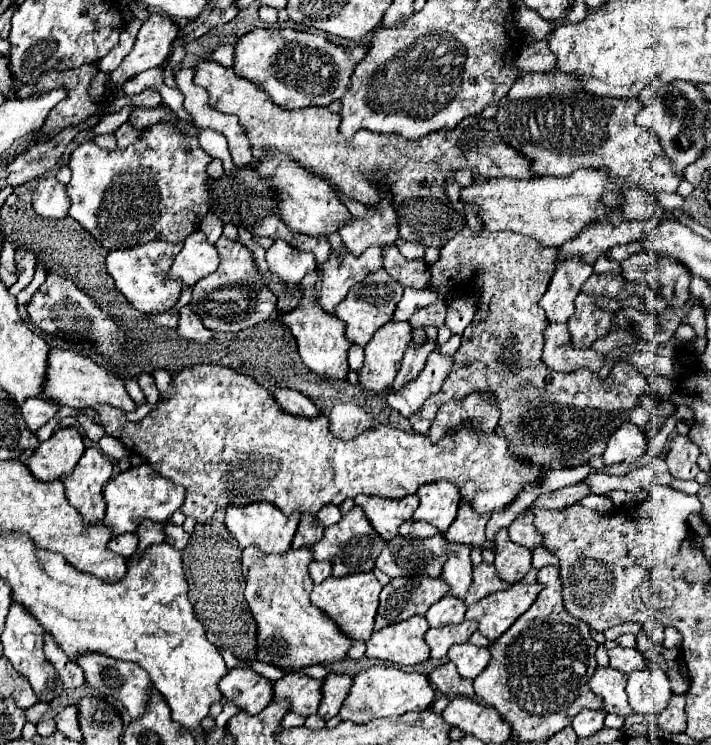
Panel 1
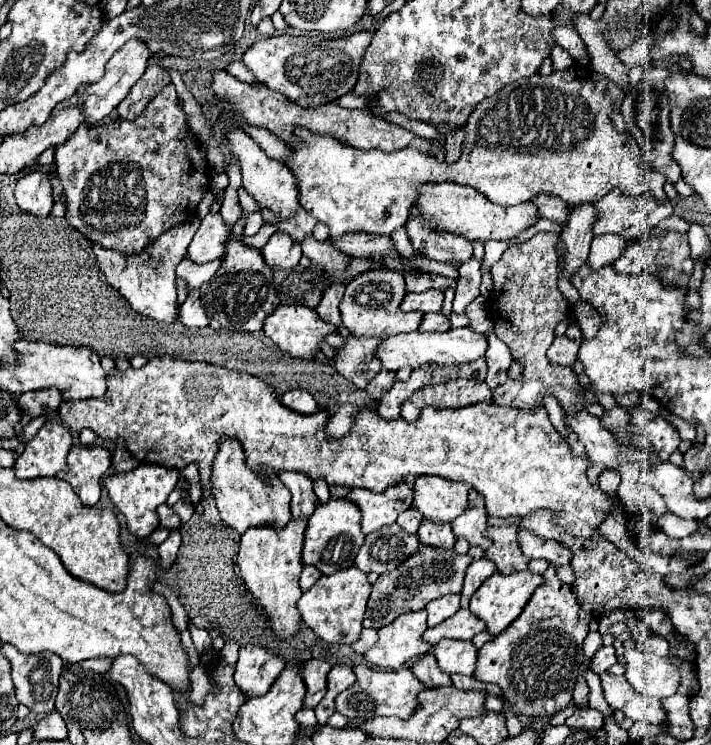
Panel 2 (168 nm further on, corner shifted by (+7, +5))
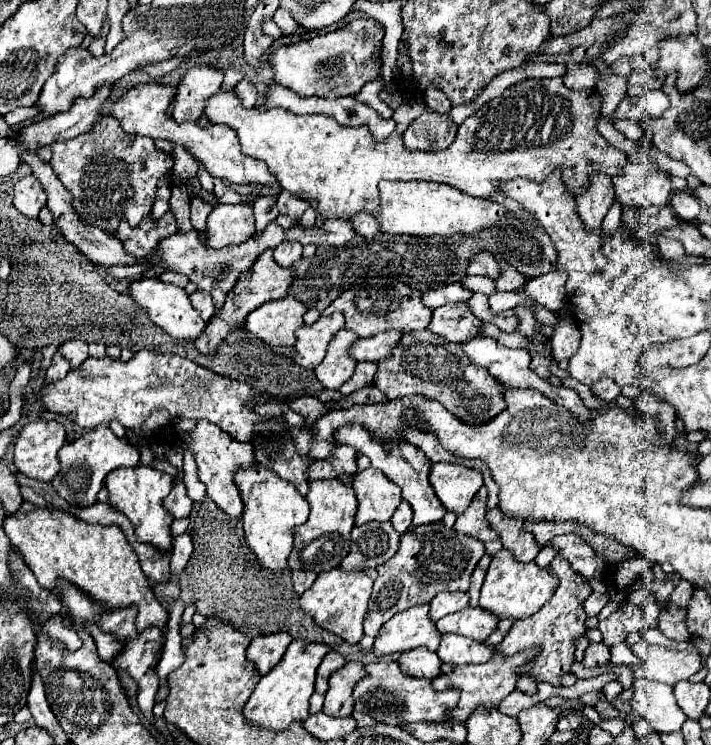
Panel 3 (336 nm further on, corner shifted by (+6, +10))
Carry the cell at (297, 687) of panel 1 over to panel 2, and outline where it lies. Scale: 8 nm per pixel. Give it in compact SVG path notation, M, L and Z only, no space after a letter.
M311 659L299 665L299 675L307 687L303 707L317 707L327 689L327 673L331 671L331 663L321 659Z

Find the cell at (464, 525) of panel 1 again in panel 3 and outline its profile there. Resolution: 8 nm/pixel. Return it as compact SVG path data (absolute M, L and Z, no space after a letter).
M482 486L476 492L468 510L458 514L458 520L456 520L454 528L462 534L468 534L468 536L480 540L480 542L498 540L498 534L490 528L490 524L486 520L486 500L488 500L488 490L486 490L486 486Z

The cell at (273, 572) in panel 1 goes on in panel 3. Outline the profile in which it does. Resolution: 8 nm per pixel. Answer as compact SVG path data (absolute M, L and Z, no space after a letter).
M258 464L246 470L236 470L234 482L242 494L244 512L242 512L242 524L246 542L260 560L260 564L268 570L288 570L286 558L292 548L292 528L306 522L310 514L308 502L300 496L300 492L294 488L294 484L282 480L274 474L274 470Z

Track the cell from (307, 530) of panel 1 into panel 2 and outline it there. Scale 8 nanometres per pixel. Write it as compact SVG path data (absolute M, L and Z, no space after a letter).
M279 473L283 485L291 491L291 515L293 519L309 517L317 509L317 495L313 491L313 481L303 473Z

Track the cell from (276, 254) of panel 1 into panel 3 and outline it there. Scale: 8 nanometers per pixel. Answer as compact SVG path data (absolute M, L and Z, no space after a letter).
M282 242L282 244L274 250L274 260L276 260L282 268L294 266L300 258L302 258L302 244L298 244L298 242Z

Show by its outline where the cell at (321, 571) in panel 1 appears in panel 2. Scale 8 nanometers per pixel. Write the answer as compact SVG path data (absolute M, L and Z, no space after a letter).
M305 565L303 573L301 573L301 591L307 591L319 577L321 577L321 573L317 571L317 567L313 567L313 565Z

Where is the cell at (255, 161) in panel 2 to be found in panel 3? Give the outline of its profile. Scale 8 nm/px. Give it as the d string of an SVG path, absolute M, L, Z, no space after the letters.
M138 84L130 88L120 100L112 104L110 116L120 122L120 126L126 130L126 134L138 134L138 136L148 136L152 140L168 140L172 144L184 146L194 160L198 160L214 178L226 180L230 184L270 184L276 186L276 178L268 172L268 168L250 156L244 156L240 152L240 142L238 136L230 126L224 124L208 124L200 126L198 120L194 122L174 122L172 116L168 116L168 108L174 102L174 92L176 88L168 84Z

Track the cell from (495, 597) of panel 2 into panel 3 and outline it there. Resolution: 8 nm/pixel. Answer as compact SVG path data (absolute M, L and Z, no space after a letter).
M502 548L492 556L492 562L488 566L480 594L480 606L500 618L520 620L532 616L540 606L544 606L552 598L554 588L558 588L558 578L554 578L548 568L536 566L536 562L518 562L510 550Z

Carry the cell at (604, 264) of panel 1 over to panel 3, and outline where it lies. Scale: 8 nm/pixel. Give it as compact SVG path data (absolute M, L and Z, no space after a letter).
M614 200L614 204L610 206L610 210L608 210L606 218L604 218L604 224L602 224L602 232L606 236L612 236L618 230L618 226L622 222L620 216L622 216L622 206L618 206L618 200Z

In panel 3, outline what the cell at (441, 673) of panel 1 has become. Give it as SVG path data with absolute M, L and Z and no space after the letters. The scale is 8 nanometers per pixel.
M414 648L414 650L406 650L400 654L398 664L402 668L404 674L414 676L414 678L426 678L426 680L434 680L440 674L440 658L426 650L426 648Z

